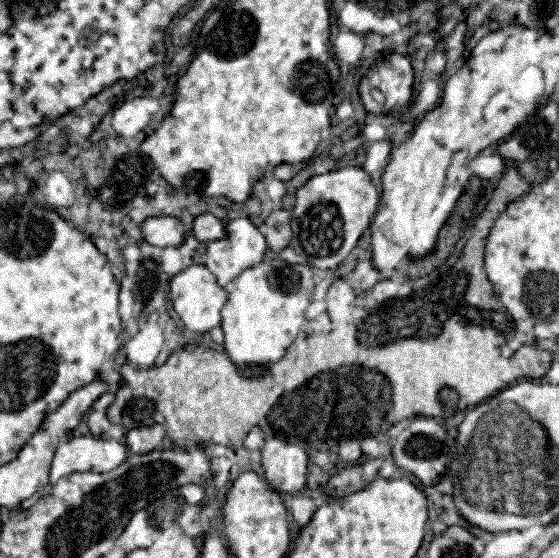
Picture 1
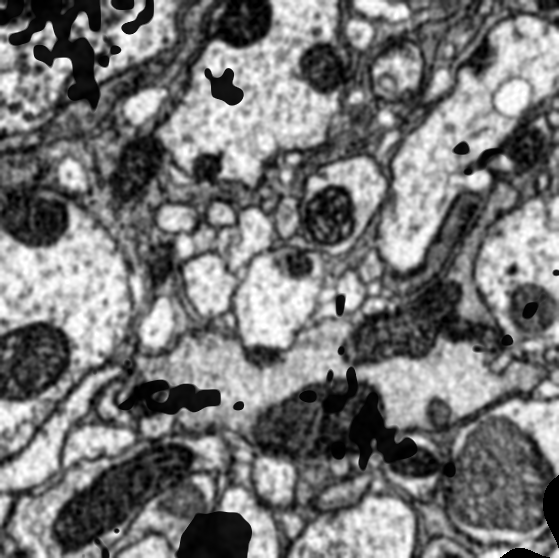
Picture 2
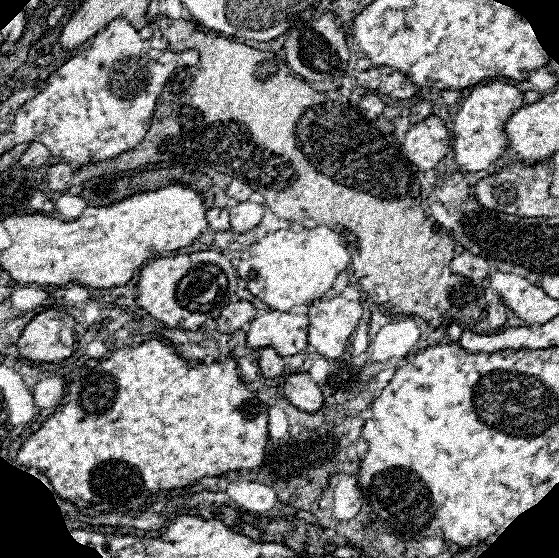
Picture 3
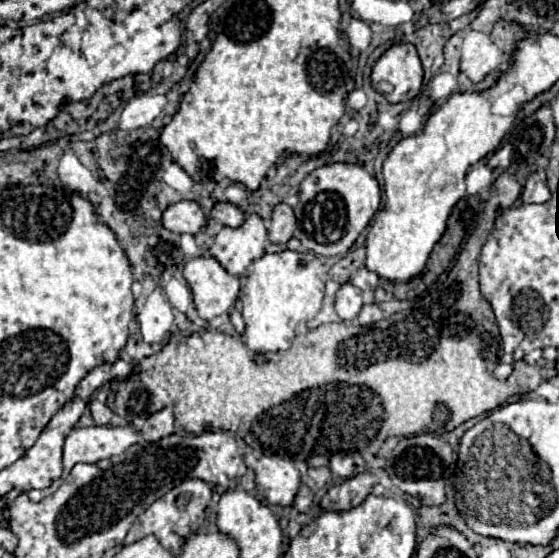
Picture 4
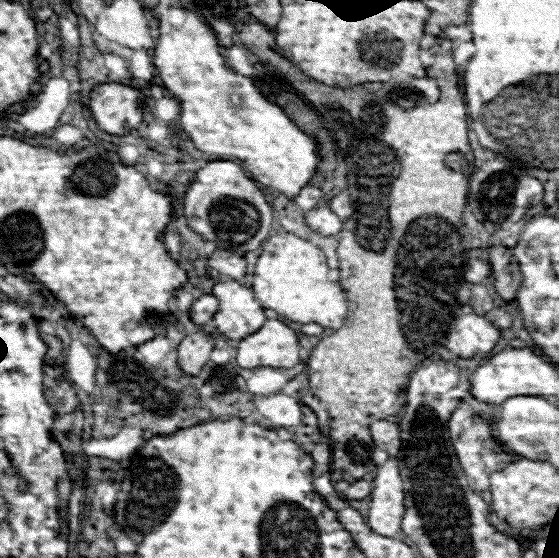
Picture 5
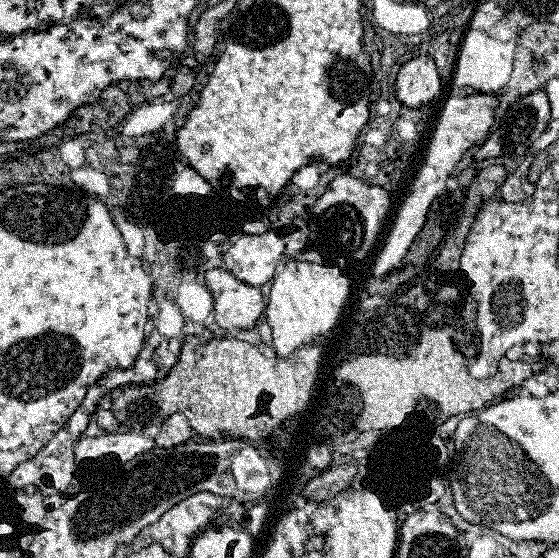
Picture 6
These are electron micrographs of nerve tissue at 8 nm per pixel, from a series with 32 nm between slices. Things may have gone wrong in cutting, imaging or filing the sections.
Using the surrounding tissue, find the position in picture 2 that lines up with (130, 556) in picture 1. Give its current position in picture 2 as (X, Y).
(141, 542)

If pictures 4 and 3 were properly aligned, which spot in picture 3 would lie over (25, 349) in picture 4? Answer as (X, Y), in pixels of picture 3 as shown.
(506, 414)

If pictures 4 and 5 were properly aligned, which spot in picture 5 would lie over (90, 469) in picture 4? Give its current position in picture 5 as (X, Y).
(409, 514)

